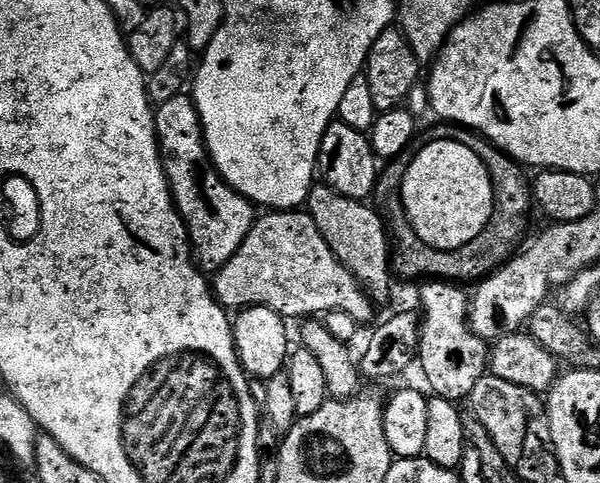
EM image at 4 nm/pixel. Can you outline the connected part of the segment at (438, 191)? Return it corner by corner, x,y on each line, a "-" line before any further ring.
441,139
424,149
420,149
420,153
412,161
412,165
408,165
408,173
404,177
404,185
402,186
402,200
404,201
404,209
408,213
408,221
416,233
416,237
420,237
420,241
432,249
436,249
437,251
451,251
452,249
460,249
464,245
471,243
489,225
490,218
494,212
494,183
490,180
490,174
484,165
484,161
480,161
480,157
476,157
476,153
472,153
469,142
457,139

